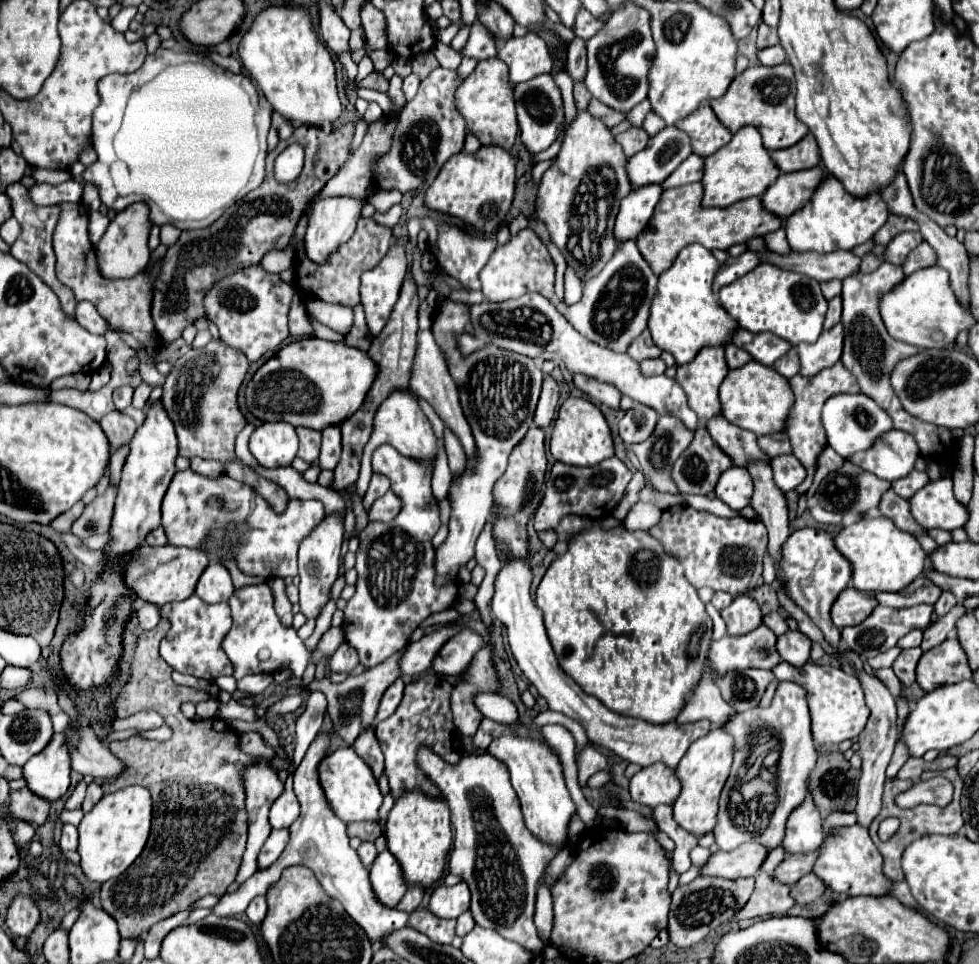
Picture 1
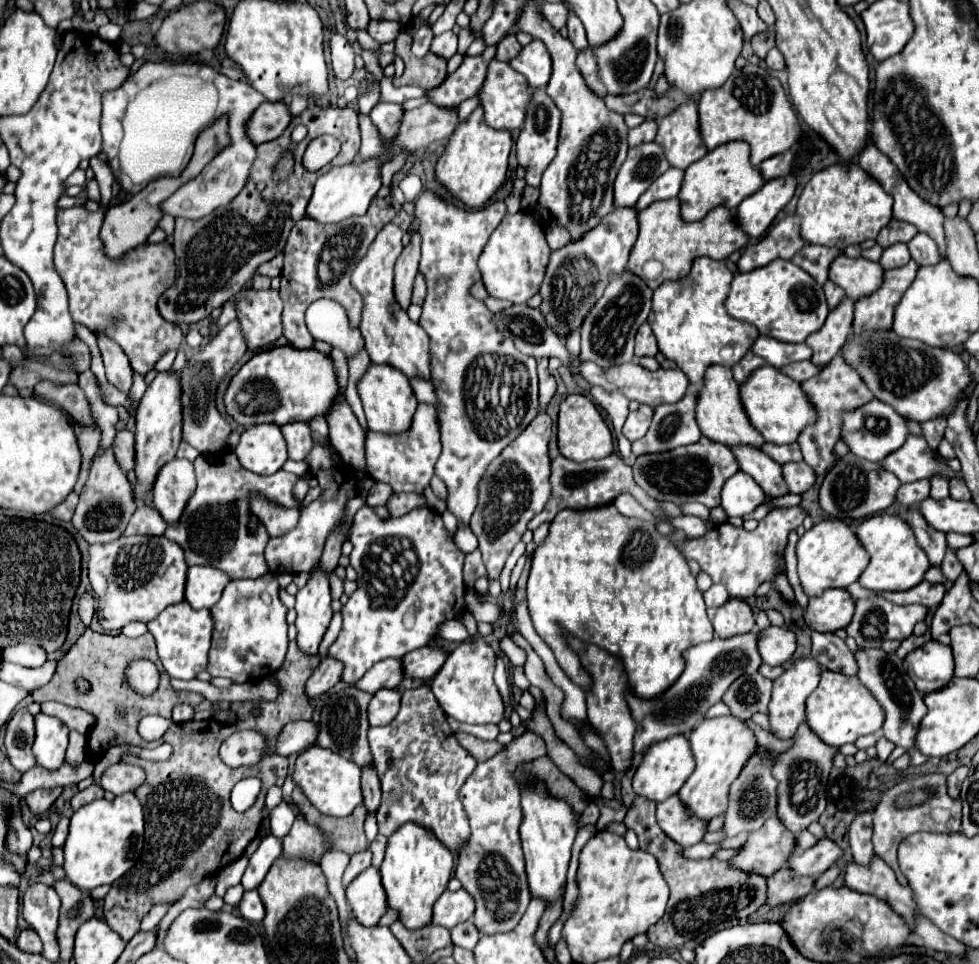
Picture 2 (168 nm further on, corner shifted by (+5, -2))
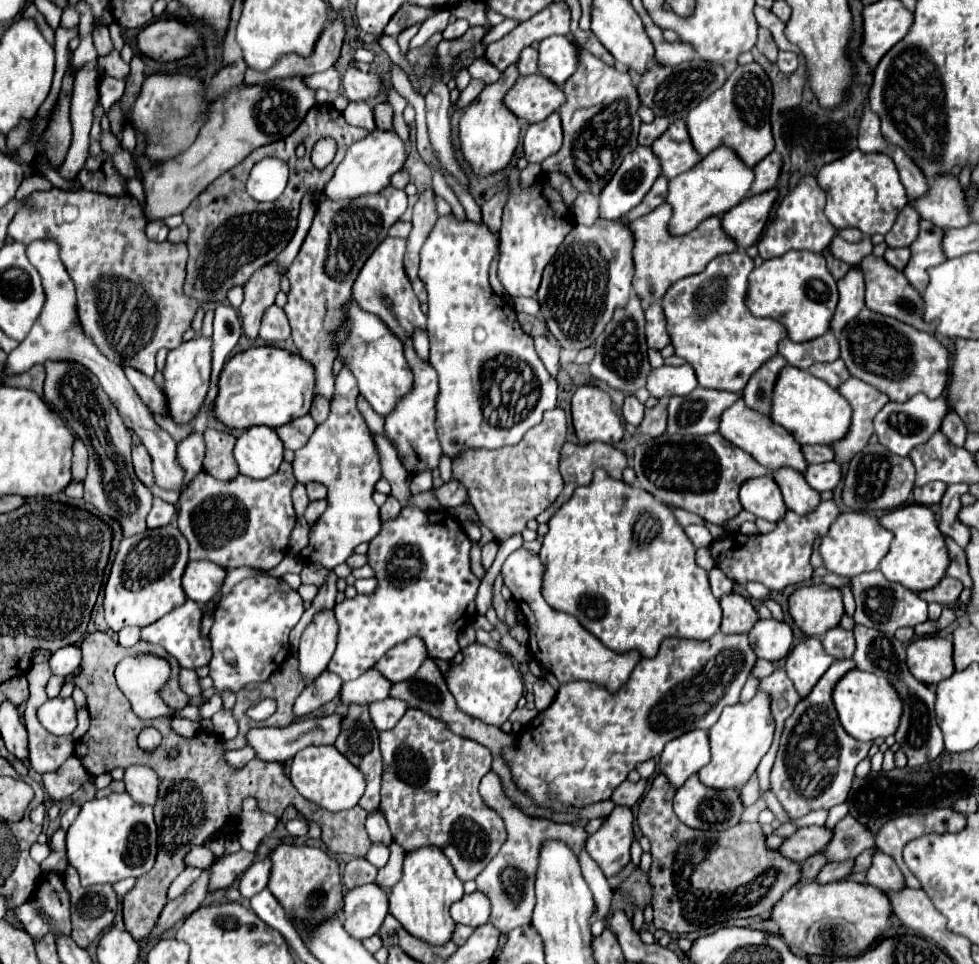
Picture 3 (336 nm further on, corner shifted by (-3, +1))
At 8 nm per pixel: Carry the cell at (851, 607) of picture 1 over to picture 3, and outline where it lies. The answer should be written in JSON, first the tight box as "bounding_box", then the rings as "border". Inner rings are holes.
{"bounding_box":[788,584,844,636],"border":[[[826,584],[800,586],[788,600],[788,612],[802,634],[824,636],[844,614],[842,594]]]}

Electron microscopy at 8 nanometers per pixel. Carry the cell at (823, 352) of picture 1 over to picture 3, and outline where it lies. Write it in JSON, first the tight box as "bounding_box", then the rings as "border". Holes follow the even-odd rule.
{"bounding_box":[832,264,864,330],"border":[[[858,264],[850,266],[848,274],[842,276],[842,280],[838,280],[838,292],[840,292],[840,302],[832,318],[834,330],[842,330],[844,324],[856,318],[858,312],[864,308],[864,278]]]}

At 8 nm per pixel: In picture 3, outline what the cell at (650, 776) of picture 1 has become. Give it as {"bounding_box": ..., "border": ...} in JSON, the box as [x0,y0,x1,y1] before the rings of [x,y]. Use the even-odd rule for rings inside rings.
{"bounding_box":[660,730,710,786],"border":[[[692,730],[674,738],[660,756],[660,772],[674,784],[682,786],[688,776],[696,774],[710,760],[710,742],[704,730]]]}

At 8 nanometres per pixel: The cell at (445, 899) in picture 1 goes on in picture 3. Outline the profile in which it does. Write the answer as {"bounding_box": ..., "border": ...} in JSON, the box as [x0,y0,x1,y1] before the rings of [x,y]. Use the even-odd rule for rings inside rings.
{"bounding_box":[450,890,490,928],"border":[[[476,890],[472,894],[466,894],[460,902],[452,904],[450,916],[458,924],[466,924],[466,926],[478,928],[478,926],[488,922],[488,916],[490,916],[488,898],[480,890]]]}

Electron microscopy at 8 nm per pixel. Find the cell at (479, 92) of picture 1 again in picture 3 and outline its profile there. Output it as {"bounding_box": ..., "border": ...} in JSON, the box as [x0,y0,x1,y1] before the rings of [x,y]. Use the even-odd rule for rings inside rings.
{"bounding_box":[504,74,566,124],"border":[[[542,74],[520,76],[512,90],[504,96],[504,104],[528,124],[544,120],[548,114],[560,110],[566,96],[560,86]]]}

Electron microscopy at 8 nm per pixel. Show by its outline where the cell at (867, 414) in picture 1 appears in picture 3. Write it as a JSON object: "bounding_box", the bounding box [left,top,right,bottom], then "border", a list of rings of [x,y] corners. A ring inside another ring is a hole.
{"bounding_box":[874,394,948,456],"border":[[[918,394],[906,402],[888,402],[874,418],[874,430],[876,430],[880,444],[884,444],[890,452],[894,452],[898,456],[908,456],[912,448],[926,444],[932,438],[932,434],[940,430],[940,424],[944,420],[946,412],[948,412],[948,406],[946,406],[944,396],[932,400],[924,394]]]}

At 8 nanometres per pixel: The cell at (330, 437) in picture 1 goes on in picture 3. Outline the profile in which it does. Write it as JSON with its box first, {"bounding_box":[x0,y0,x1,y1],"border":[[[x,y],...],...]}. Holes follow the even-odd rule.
{"bounding_box":[310,394,330,424],"border":[[[314,394],[314,400],[312,400],[312,408],[310,408],[310,414],[314,418],[316,424],[322,424],[326,420],[330,412],[330,402],[322,396],[322,394]]]}

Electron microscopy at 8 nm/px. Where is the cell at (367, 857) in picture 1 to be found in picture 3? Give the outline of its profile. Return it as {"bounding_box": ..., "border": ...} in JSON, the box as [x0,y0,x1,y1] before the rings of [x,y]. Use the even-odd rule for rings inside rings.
{"bounding_box":[344,858,376,890],"border":[[[354,858],[346,864],[344,868],[344,886],[346,890],[352,890],[356,886],[362,886],[362,884],[370,884],[376,880],[376,868],[368,862],[368,860],[360,860],[360,858]]]}

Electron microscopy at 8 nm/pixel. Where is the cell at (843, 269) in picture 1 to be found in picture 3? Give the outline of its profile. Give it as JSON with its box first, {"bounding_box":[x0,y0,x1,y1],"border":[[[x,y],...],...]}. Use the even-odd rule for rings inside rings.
{"bounding_box":[862,256,936,334],"border":[[[866,256],[862,262],[862,272],[864,272],[864,278],[866,278],[866,306],[874,312],[880,312],[884,316],[892,316],[904,324],[910,324],[912,328],[916,330],[922,330],[922,332],[928,332],[928,334],[936,334],[936,322],[924,322],[922,318],[922,312],[924,312],[924,300],[920,296],[920,292],[916,288],[912,288],[906,280],[906,276],[892,268],[884,258],[878,258],[878,256]]]}

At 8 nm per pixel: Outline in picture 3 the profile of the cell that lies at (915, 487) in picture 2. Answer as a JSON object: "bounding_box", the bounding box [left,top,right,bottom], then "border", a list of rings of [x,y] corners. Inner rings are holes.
{"bounding_box":[914,482,946,506],"border":[[[932,482],[932,484],[926,484],[926,486],[914,488],[914,500],[918,504],[924,504],[924,506],[934,506],[942,500],[944,492],[946,492],[946,484]]]}

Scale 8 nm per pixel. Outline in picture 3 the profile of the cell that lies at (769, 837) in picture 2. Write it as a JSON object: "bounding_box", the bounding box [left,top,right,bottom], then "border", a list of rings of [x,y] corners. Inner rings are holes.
{"bounding_box":[780,826,834,862],"border":[[[826,826],[800,828],[794,836],[786,838],[786,842],[780,846],[780,852],[784,852],[784,856],[788,856],[790,860],[804,862],[812,854],[826,848],[824,844],[828,844],[828,840],[832,840],[832,834],[834,832]]]}

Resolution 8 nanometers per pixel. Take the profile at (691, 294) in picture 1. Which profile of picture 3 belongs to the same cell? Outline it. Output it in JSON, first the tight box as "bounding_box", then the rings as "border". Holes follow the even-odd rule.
{"bounding_box":[662,250,786,392],"border":[[[734,250],[716,256],[704,272],[678,280],[664,296],[662,308],[668,316],[668,332],[672,332],[672,346],[676,356],[684,358],[696,372],[702,388],[716,388],[726,392],[742,392],[750,376],[772,356],[778,354],[778,342],[786,338],[786,328],[772,318],[754,318],[746,308],[748,274],[754,268],[754,260],[744,250]]]}

